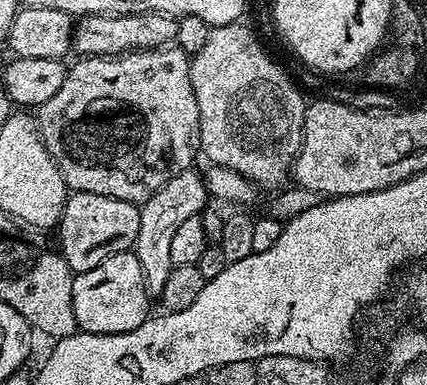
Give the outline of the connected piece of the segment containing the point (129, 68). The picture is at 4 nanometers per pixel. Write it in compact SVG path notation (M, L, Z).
M177 44L162 46L159 50L133 50L116 58L83 58L77 59L75 66L71 65L66 71L64 85L60 92L52 96L43 106L37 107L36 121L42 143L52 160L58 166L62 179L67 187L74 192L92 192L100 196L112 196L116 200L143 204L152 197L162 186L168 184L177 173L191 169L195 165L194 157L199 157L200 143L200 112L196 108L196 96L192 92L190 79L190 58Z

